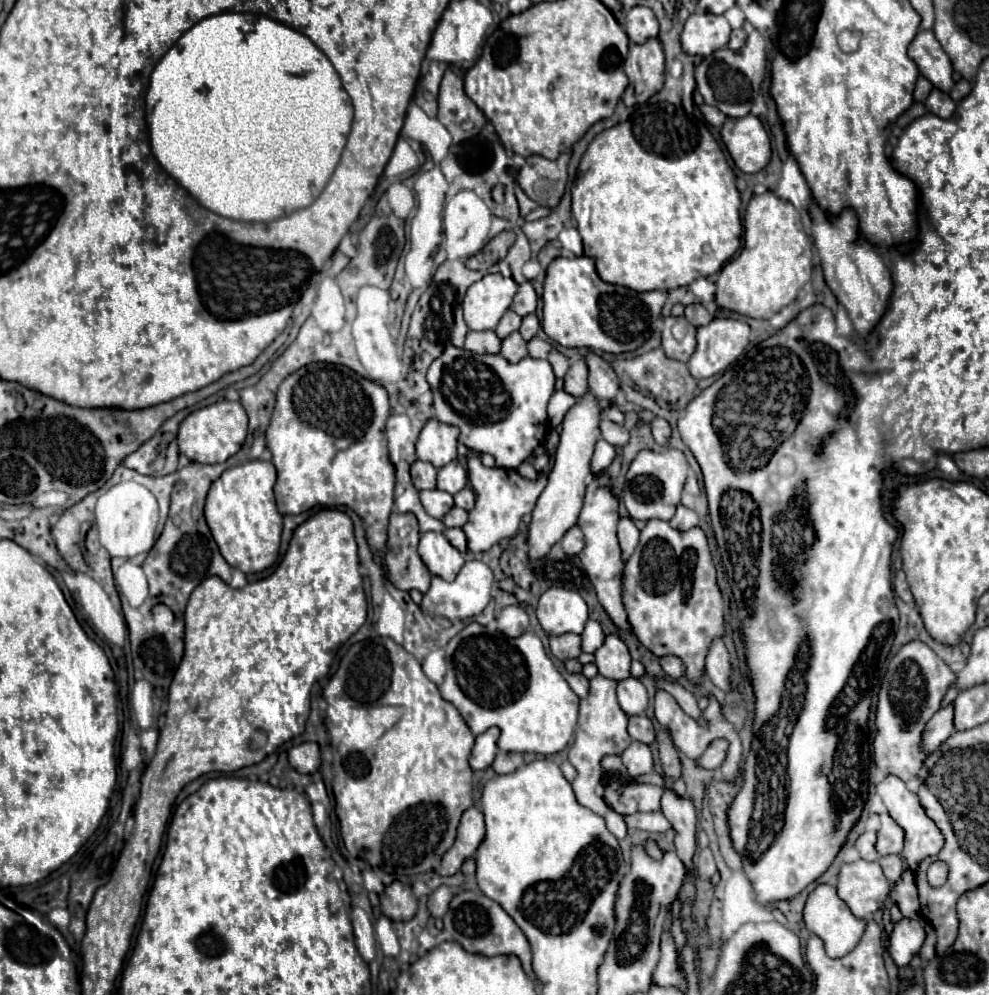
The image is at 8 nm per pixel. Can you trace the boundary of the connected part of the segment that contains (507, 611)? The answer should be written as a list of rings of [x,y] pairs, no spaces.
[[[510,605],[504,607],[498,615],[498,631],[508,637],[518,637],[528,629],[528,615],[522,607]]]

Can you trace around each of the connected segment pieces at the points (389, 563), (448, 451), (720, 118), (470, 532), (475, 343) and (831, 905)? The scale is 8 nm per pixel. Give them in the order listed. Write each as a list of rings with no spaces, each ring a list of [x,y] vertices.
[[[396,513],[388,527],[388,553],[384,557],[388,579],[402,591],[418,589],[426,593],[430,587],[430,571],[418,555],[418,521],[412,513]]]
[[[430,419],[418,441],[416,441],[416,455],[420,461],[432,463],[436,469],[444,467],[446,463],[454,461],[458,457],[456,445],[458,445],[460,431],[452,425],[440,423],[438,419]]]
[[[700,105],[700,111],[704,115],[704,119],[712,125],[712,127],[722,127],[722,123],[726,121],[726,115],[722,115],[722,111],[718,111],[718,107],[710,107],[710,105]]]
[[[476,451],[468,453],[468,475],[470,485],[476,493],[476,505],[470,511],[468,523],[462,527],[466,537],[470,539],[470,551],[480,553],[488,551],[500,539],[512,537],[518,531],[518,525],[526,513],[530,513],[540,497],[540,491],[546,487],[546,473],[540,473],[536,481],[526,481],[514,469],[500,469],[500,467],[484,467],[480,463],[480,455]]]
[[[468,331],[466,347],[472,353],[500,353],[502,341],[494,331]]]
[[[818,885],[808,895],[806,905],[804,905],[804,923],[810,933],[818,935],[824,941],[826,955],[830,955],[830,957],[842,957],[842,955],[850,953],[864,933],[864,919],[856,919],[850,913],[848,905],[836,895],[836,889],[832,885]]]

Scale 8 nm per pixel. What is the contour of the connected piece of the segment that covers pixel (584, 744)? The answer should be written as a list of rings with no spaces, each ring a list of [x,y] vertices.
[[[596,675],[594,679],[590,679],[590,693],[586,699],[580,701],[578,729],[576,729],[574,745],[570,747],[570,753],[568,753],[568,761],[578,771],[578,777],[572,781],[578,803],[592,809],[596,815],[604,815],[608,811],[608,805],[604,803],[604,799],[596,795],[596,785],[600,783],[602,773],[604,773],[600,759],[610,753],[620,755],[632,743],[628,731],[626,731],[626,725],[628,725],[628,715],[618,705],[616,681],[606,679],[602,675]]]

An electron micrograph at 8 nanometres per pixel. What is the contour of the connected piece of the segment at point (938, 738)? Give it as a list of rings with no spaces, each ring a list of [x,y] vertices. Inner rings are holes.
[[[952,703],[946,709],[940,709],[928,723],[926,731],[922,733],[922,751],[932,755],[950,735],[952,735]]]

